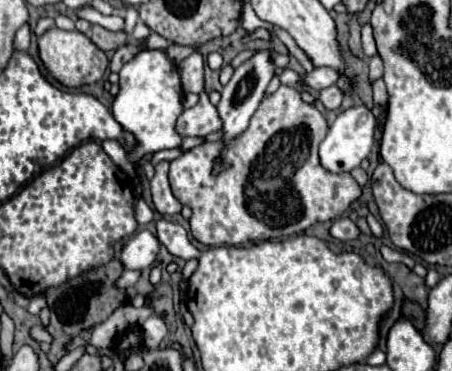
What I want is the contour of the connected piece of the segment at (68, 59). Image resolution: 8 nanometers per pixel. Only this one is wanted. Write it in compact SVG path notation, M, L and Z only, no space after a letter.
M51 27L49 31L45 31L39 37L39 55L41 61L45 63L45 67L49 69L49 73L63 83L65 87L81 87L81 85L89 85L95 83L103 77L109 61L107 55L81 31L63 31L57 27Z

